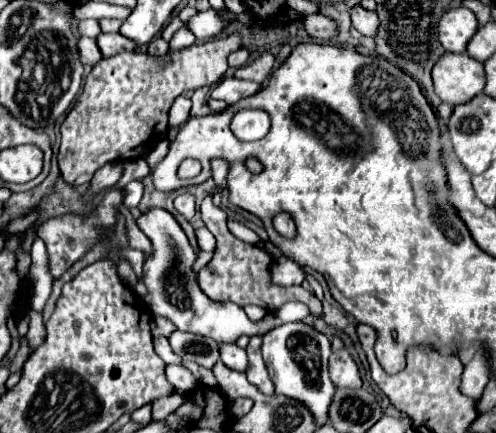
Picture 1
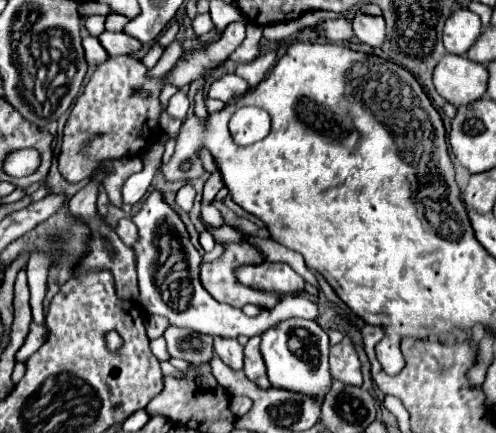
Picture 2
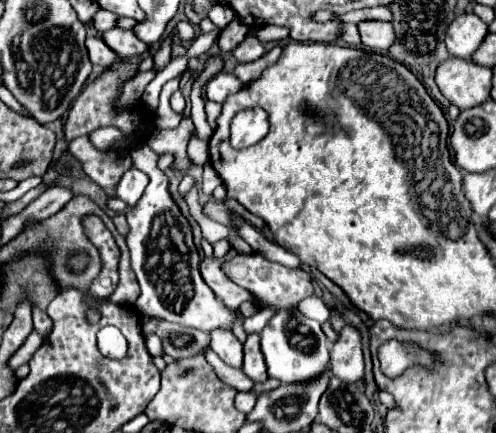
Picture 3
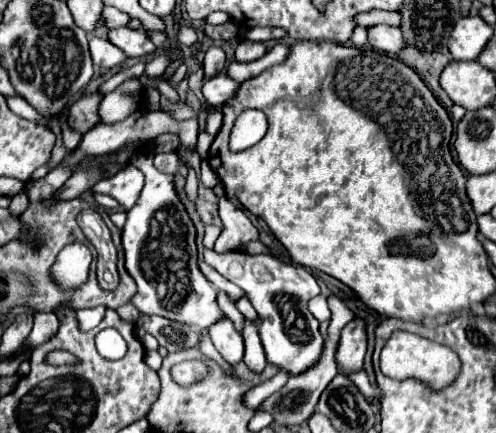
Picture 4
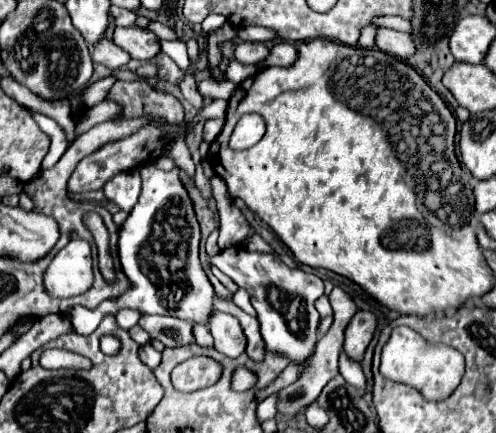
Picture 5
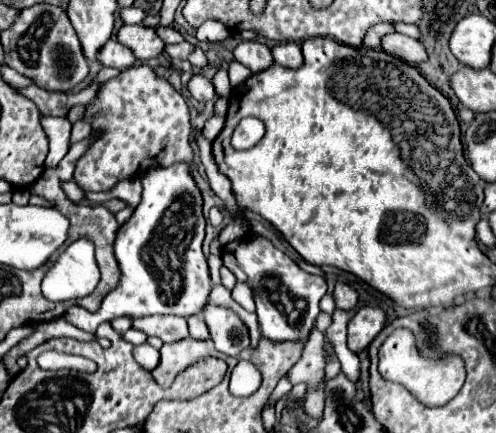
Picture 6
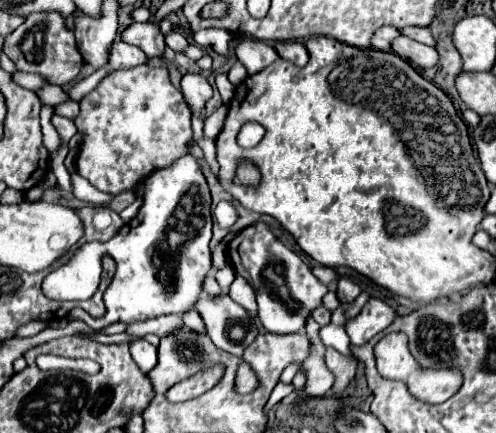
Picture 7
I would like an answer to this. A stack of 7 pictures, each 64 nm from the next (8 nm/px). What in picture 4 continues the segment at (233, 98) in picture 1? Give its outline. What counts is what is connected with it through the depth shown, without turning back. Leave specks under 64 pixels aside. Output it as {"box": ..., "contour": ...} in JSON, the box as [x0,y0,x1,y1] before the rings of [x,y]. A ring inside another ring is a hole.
{"box":[202,74,238,102],"contour":[[[218,74],[214,78],[208,78],[204,80],[204,86],[202,86],[202,94],[206,98],[206,102],[226,102],[228,98],[234,96],[238,88],[238,82],[234,82],[228,74]]]}

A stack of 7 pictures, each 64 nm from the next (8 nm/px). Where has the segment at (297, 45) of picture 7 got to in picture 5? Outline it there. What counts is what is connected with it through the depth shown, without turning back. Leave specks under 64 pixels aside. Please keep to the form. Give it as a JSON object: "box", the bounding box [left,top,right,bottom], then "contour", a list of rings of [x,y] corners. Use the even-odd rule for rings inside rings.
{"box":[264,42,298,66],"contour":[[[278,42],[270,50],[270,56],[264,62],[264,66],[292,66],[296,60],[296,52],[298,50],[294,42]]]}

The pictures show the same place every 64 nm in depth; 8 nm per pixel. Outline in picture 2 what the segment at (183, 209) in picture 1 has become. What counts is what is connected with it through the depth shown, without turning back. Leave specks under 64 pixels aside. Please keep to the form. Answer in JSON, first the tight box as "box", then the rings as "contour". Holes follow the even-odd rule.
{"box":[176,184,196,213],"contour":[[[184,184],[180,190],[178,190],[178,196],[176,196],[176,202],[180,208],[184,208],[187,213],[193,208],[194,199],[196,196],[196,190],[190,186],[190,184]]]}

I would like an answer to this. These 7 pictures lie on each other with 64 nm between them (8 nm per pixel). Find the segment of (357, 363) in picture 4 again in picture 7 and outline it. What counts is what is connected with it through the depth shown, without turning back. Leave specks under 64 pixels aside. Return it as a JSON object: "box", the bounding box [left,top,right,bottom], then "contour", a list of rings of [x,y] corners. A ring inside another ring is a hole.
{"box":[344,298,398,346],"contour":[[[370,298],[362,308],[362,312],[346,322],[344,330],[350,336],[350,342],[360,346],[366,344],[378,332],[382,332],[384,328],[388,328],[396,316],[398,312],[392,306],[388,306],[384,300]]]}

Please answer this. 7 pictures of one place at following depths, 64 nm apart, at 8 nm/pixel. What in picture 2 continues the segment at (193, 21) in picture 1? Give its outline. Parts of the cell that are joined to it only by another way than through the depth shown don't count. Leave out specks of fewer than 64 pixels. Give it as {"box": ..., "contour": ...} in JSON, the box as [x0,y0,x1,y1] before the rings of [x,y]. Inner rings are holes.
{"box":[192,14,214,36],"contour":[[[200,14],[200,16],[196,16],[196,18],[194,18],[192,28],[194,28],[196,36],[200,36],[200,34],[204,34],[204,32],[210,32],[210,30],[214,28],[214,22],[212,22],[210,14]]]}

